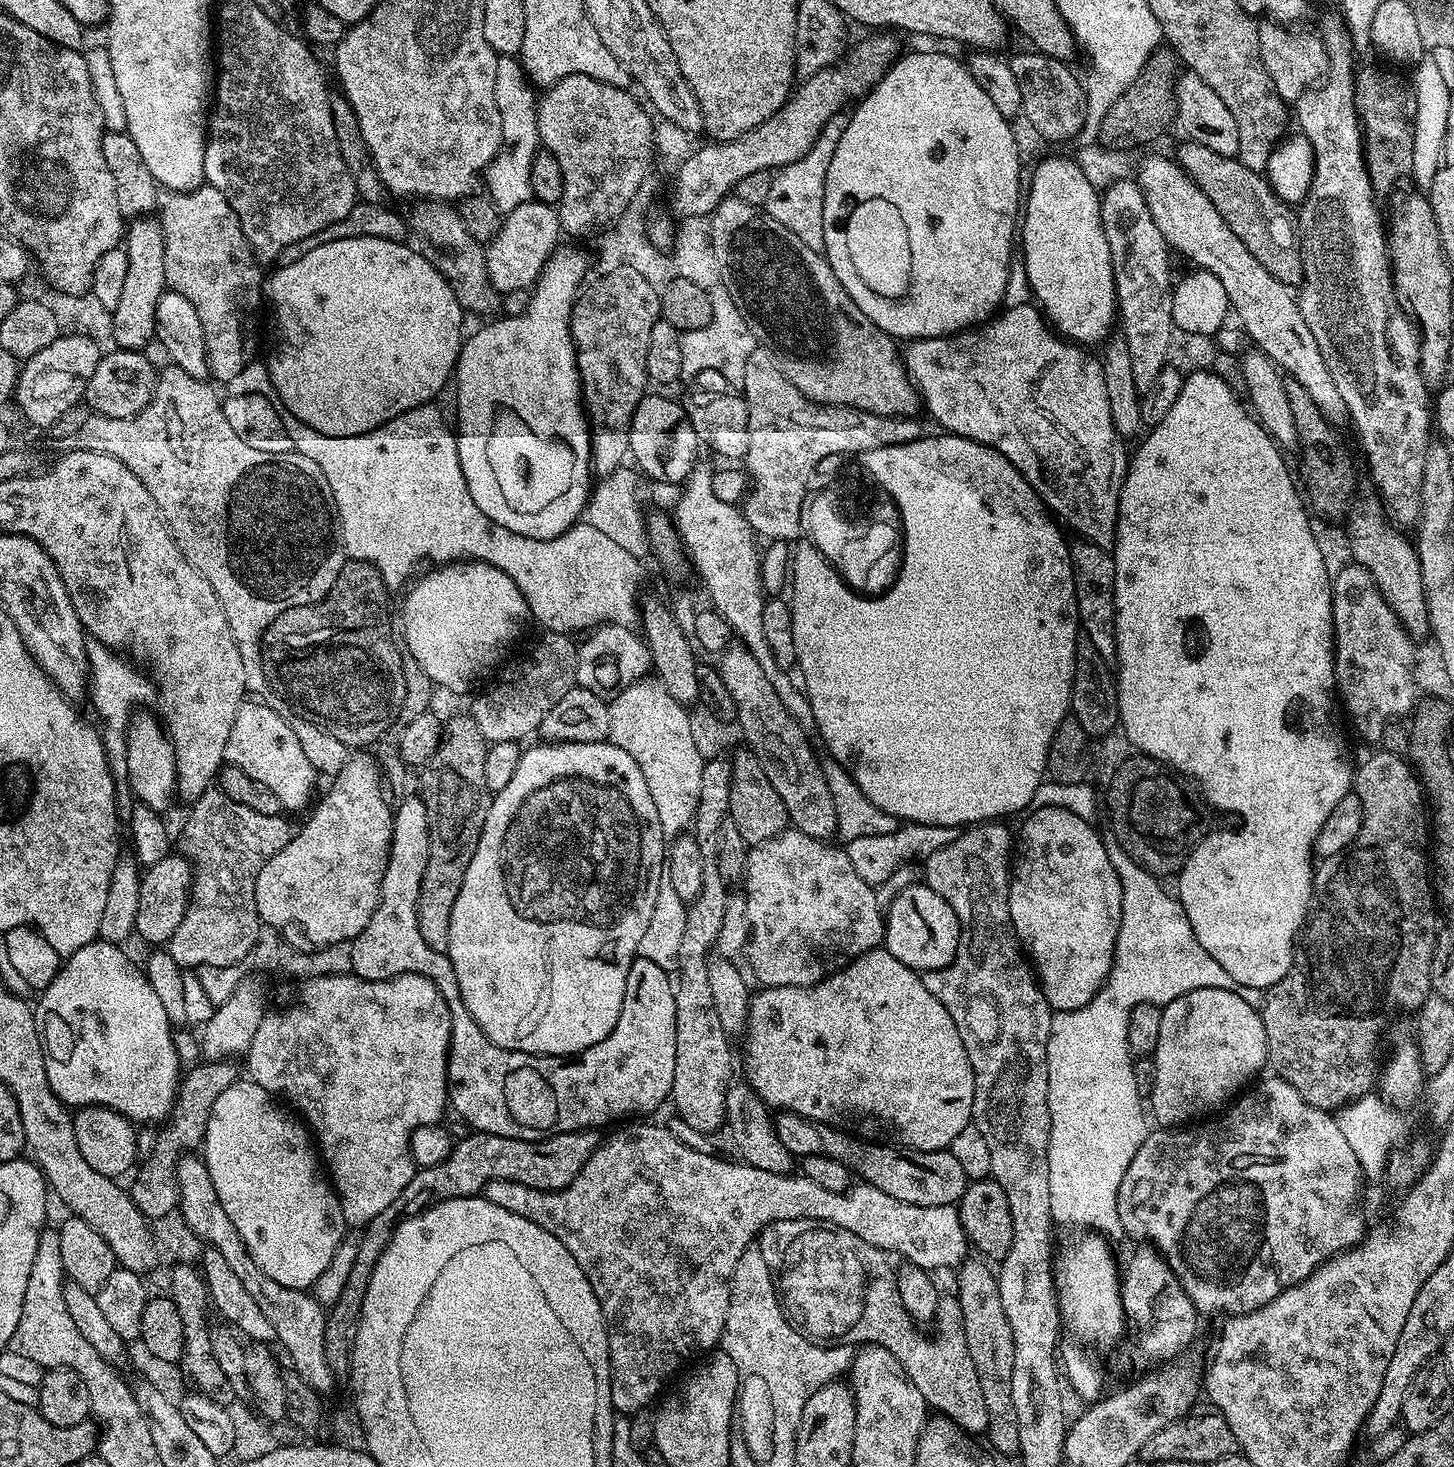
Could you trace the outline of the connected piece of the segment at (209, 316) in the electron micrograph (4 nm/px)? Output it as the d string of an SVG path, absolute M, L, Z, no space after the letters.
M203 183L200 187L190 190L189 192L174 192L167 197L169 200L163 201L162 207L158 212L160 229L164 235L164 245L166 246L166 285L173 292L180 292L182 298L190 301L190 306L194 306L198 319L202 321L202 334L206 338L206 354L208 355L208 371L213 381L220 380L226 382L230 378L234 378L234 374L238 374L238 370L242 370L247 364L253 363L257 359L256 356L256 311L262 308L262 275L260 276L261 265L258 263L258 257L248 244L248 239L244 237L242 226L238 222L238 214L234 214L234 210L230 206L230 202L226 202L226 194L222 194L222 190L218 190L213 184Z

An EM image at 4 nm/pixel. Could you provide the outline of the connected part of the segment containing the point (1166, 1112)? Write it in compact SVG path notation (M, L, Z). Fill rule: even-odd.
M1221 988L1190 990L1190 994L1182 994L1182 998L1174 998L1163 1005L1162 1026L1158 1029L1158 1046L1154 1059L1156 1077L1150 1097L1150 1116L1155 1123L1156 1120L1160 1123L1157 1125L1161 1129L1172 1130L1195 1121L1192 1119L1202 1115L1203 1112L1215 1113L1217 1111L1215 1108L1223 1100L1231 1101L1249 1083L1247 1080L1260 1067L1268 1064L1266 1026L1259 1011L1252 1008L1250 1002L1246 1002L1237 992Z

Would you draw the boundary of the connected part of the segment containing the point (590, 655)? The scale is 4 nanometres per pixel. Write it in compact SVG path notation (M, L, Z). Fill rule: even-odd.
M601 624L591 629L576 650L577 685L607 697L628 688L636 680L645 679L652 668L652 655L643 635L634 633L632 628L623 628L620 624Z

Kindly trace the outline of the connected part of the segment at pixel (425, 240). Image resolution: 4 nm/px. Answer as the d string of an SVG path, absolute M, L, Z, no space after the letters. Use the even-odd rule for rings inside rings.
M424 198L417 204L420 205L410 215L410 236L416 239L415 247L444 275L461 308L488 316L484 318L495 317L501 311L502 293L490 282L485 245L466 230L466 222L451 203Z

